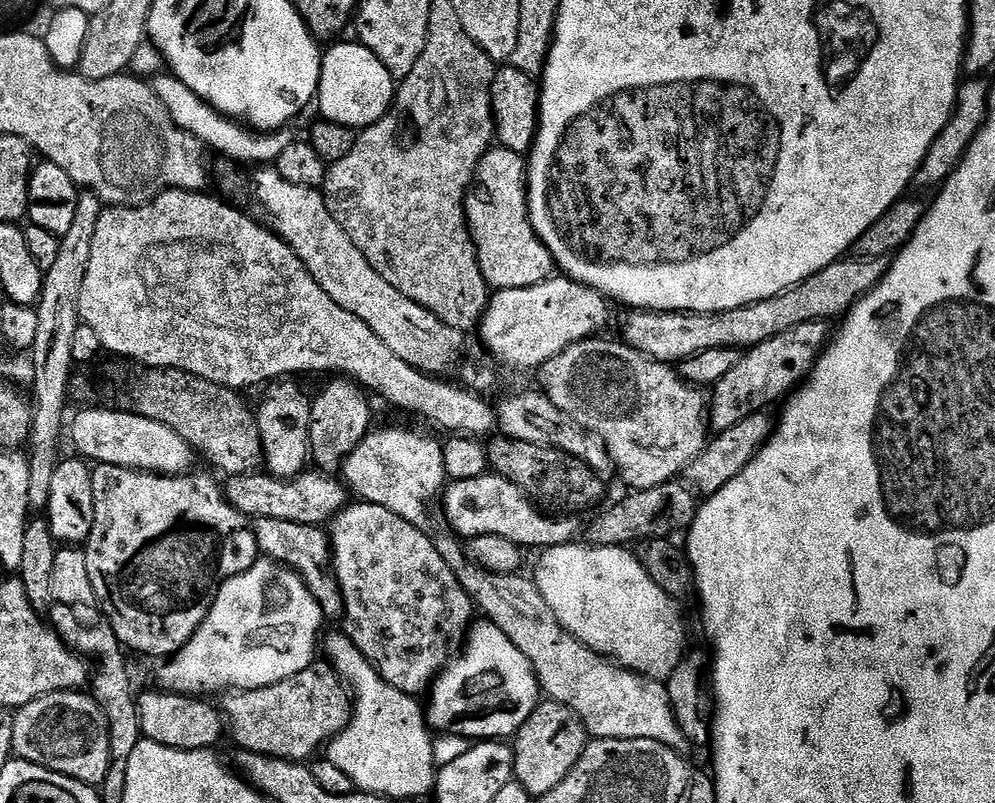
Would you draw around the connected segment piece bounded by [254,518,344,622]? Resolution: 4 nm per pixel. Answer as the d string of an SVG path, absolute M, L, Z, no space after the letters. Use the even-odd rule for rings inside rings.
M262 518L261 520L255 521L254 531L256 534L256 546L259 555L269 560L273 560L274 563L279 564L281 568L291 568L294 574L298 574L298 578L302 578L302 582L310 590L310 594L314 594L318 606L324 611L325 621L343 621L344 599L340 594L340 587L336 582L335 572L332 569L332 547L329 533L325 531L323 527L315 524L282 522L278 518Z

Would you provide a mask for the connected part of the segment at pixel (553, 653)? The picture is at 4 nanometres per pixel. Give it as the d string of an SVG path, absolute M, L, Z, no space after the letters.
M447 535L435 537L436 549L468 592L473 605L484 611L483 619L498 626L498 630L502 630L502 634L526 654L536 681L540 683L541 693L570 709L582 721L589 737L598 740L646 738L662 742L681 754L689 751L688 739L674 718L667 687L661 681L621 668L585 646L561 626L558 618L554 618L550 606L546 606L542 594L529 577L527 580L524 574L507 576L487 572L469 560L465 545L455 535Z

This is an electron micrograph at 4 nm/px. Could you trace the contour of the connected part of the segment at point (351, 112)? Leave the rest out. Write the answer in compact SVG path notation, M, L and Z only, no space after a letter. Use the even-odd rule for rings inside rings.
M333 43L333 48L323 53L320 61L320 88L316 91L315 103L320 104L319 115L323 119L353 130L363 130L388 115L396 99L398 82L365 44L351 43Z

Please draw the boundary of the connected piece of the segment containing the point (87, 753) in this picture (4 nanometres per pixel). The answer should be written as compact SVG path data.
M87 691L51 692L26 706L15 709L12 718L12 751L17 760L37 764L72 780L81 780L84 784L100 786L103 785L112 765L108 719L98 706L96 697Z

